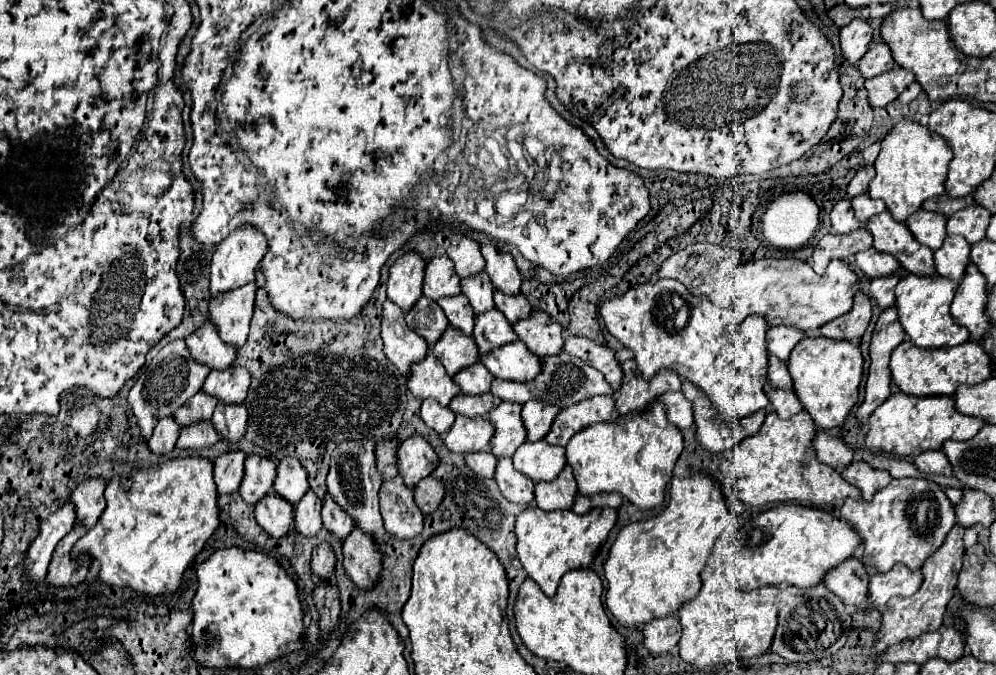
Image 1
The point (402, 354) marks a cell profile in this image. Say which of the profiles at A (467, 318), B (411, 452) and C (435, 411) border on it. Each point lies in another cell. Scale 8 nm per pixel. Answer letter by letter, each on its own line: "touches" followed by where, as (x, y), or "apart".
A: apart
B: apart
C: apart

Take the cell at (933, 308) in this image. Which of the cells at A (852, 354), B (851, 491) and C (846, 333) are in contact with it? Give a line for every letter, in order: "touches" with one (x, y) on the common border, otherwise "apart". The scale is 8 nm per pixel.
A: apart
B: apart
C: apart

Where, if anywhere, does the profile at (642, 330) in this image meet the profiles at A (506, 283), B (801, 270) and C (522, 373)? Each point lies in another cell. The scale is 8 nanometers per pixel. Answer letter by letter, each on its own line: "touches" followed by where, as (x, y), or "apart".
A: apart
B: touches (759, 314)
C: apart

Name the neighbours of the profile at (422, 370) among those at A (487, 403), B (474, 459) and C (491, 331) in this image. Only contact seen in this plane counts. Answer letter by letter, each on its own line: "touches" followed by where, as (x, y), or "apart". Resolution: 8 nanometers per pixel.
A: touches (452, 398)
B: apart
C: apart

